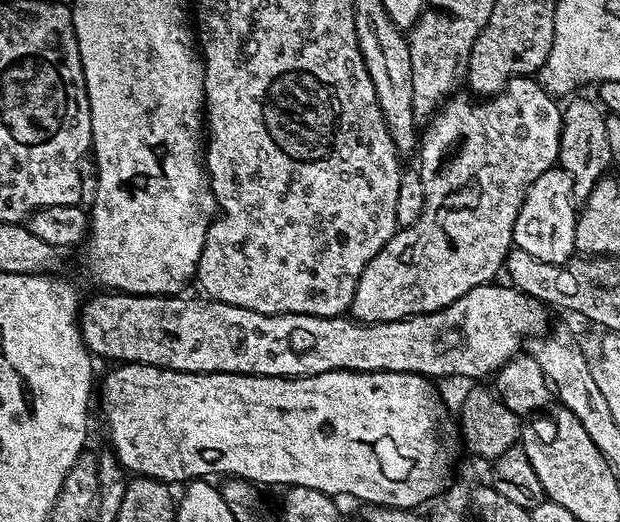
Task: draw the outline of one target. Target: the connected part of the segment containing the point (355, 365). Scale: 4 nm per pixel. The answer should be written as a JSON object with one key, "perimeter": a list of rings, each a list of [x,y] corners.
{"perimeter":[[[491,282],[489,284],[482,284],[473,290],[464,294],[464,297],[458,298],[456,302],[452,302],[448,307],[442,308],[440,311],[426,312],[424,315],[410,316],[408,319],[397,320],[396,322],[380,323],[380,324],[359,324],[353,318],[347,318],[345,315],[340,316],[309,316],[308,314],[260,314],[256,310],[244,310],[240,306],[232,306],[231,304],[222,304],[219,300],[211,300],[209,298],[201,298],[202,300],[185,300],[185,295],[175,294],[173,296],[131,296],[129,294],[102,294],[106,296],[94,296],[90,300],[90,304],[83,303],[80,308],[80,327],[82,329],[82,341],[86,344],[91,354],[95,357],[103,356],[106,360],[114,360],[110,362],[125,362],[127,364],[147,364],[148,366],[156,366],[157,368],[167,368],[168,370],[176,370],[177,372],[235,372],[236,374],[244,374],[245,376],[315,376],[316,374],[324,374],[325,372],[410,372],[419,373],[422,376],[429,376],[433,379],[440,380],[444,376],[454,376],[456,378],[482,378],[491,373],[497,373],[503,365],[509,363],[511,357],[519,353],[519,348],[527,336],[534,336],[533,338],[541,337],[547,331],[548,320],[546,318],[546,308],[541,302],[531,298],[531,296],[524,295],[523,292],[517,288],[504,284],[498,285],[498,282]]]}

